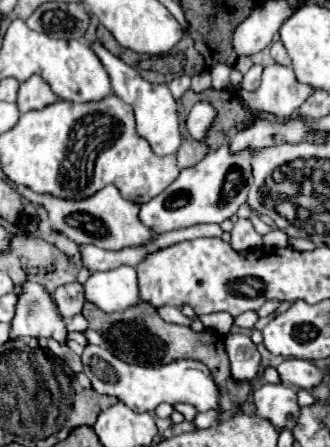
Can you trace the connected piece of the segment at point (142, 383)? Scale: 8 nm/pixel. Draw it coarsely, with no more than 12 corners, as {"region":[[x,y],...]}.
{"region":[[102,346],[82,352],[100,394],[134,412],[158,404],[218,408],[218,388],[196,360],[126,364]]}

